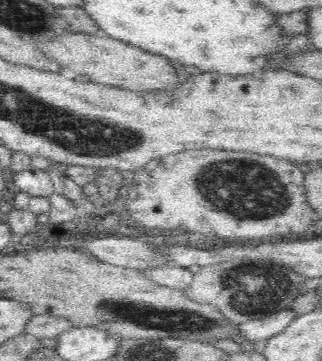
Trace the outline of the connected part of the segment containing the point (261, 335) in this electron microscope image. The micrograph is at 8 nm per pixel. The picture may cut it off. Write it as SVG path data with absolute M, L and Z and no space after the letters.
M293 310L268 315L266 318L239 324L241 334L245 339L255 342L259 345L281 334L289 324L293 323L299 316Z

